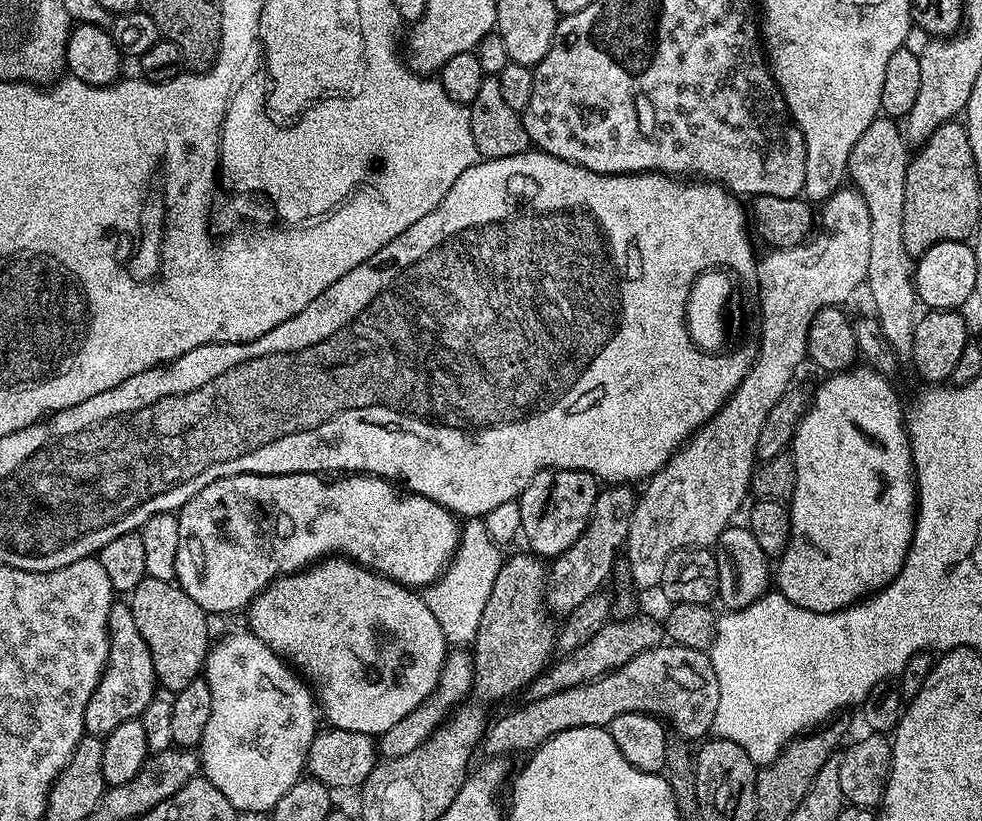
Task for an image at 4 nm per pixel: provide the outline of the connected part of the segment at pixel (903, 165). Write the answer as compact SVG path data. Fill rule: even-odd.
M877 118L870 126L866 126L866 134L854 142L854 150L850 150L847 179L851 187L857 188L866 198L866 210L870 210L870 266L866 289L872 295L872 304L876 321L882 326L882 334L886 342L890 342L892 351L897 357L908 358L912 354L914 329L918 319L918 297L914 283L914 264L910 259L906 246L902 242L902 206L904 205L904 187L906 186L906 170L910 159L909 145L901 125L892 118Z

